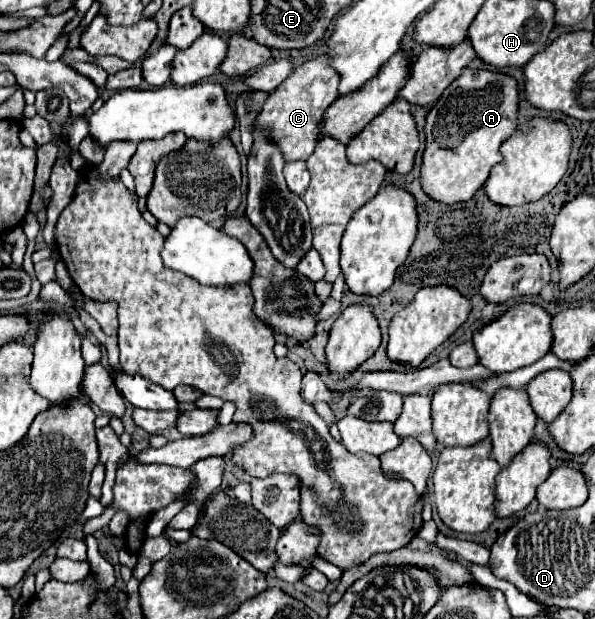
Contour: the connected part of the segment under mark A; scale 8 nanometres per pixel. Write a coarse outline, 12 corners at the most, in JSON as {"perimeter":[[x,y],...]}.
{"perimeter":[[465,69],[425,117],[421,185],[469,201],[517,129],[511,75]]}

